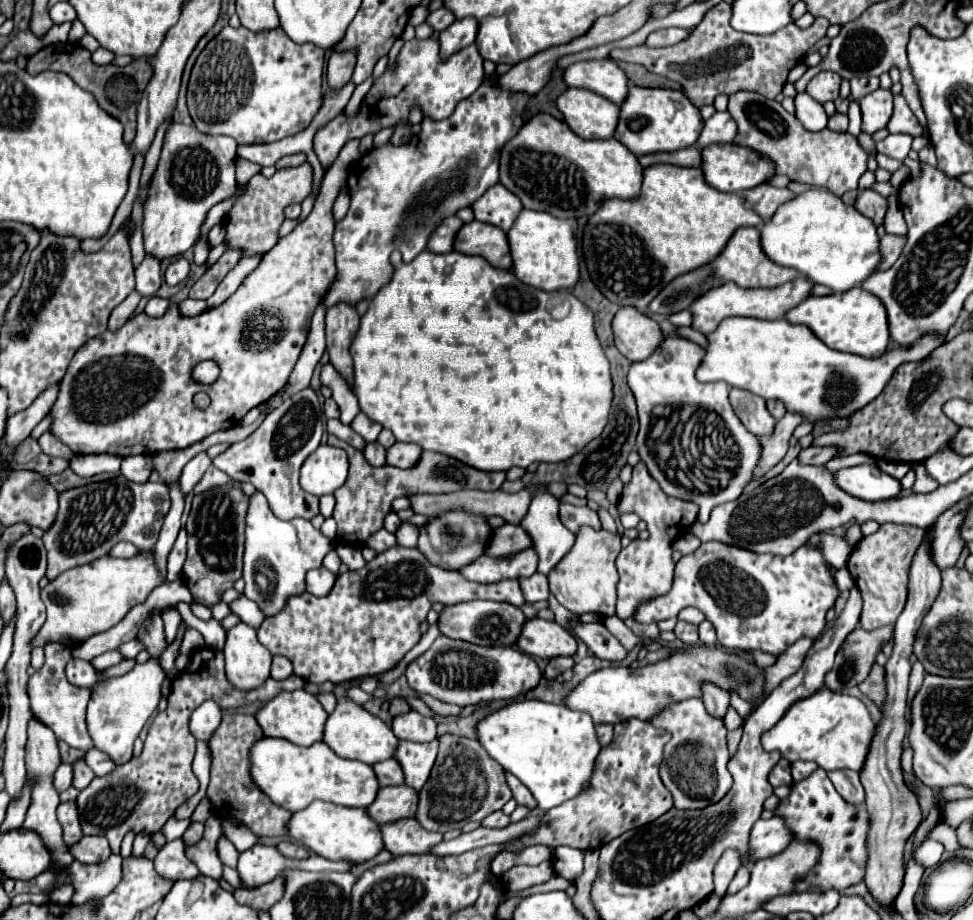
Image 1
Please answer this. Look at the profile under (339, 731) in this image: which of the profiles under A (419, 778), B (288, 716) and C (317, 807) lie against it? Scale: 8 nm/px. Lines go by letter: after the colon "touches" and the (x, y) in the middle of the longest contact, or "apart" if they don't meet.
A: touches (395, 749)
B: touches (324, 726)
C: apart

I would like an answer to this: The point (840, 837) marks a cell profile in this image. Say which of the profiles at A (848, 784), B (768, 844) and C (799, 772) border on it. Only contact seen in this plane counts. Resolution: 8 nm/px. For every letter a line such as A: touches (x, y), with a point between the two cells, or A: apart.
A: touches (840, 794)
B: touches (787, 825)
C: touches (806, 776)

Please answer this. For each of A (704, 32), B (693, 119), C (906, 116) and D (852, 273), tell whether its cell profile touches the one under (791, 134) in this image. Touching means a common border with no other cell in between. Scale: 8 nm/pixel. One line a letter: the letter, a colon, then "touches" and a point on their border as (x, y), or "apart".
A: touches (753, 92)
B: apart
C: apart
D: touches (826, 189)

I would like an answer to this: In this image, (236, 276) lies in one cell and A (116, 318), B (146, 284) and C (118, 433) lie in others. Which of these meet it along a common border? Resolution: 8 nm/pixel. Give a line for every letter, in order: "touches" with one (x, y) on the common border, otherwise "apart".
A: apart
B: apart
C: touches (237, 287)

